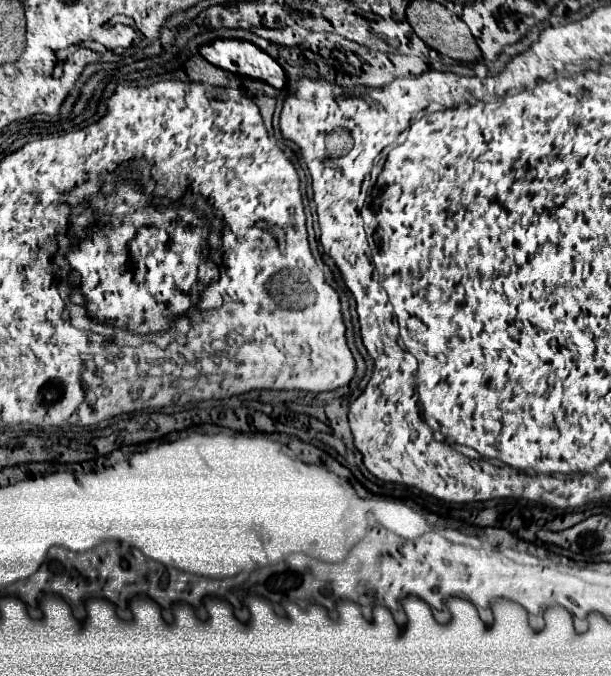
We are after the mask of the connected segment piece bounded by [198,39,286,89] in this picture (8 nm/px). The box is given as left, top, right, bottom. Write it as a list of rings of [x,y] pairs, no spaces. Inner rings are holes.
[[[216,39],[198,47],[198,51],[208,63],[234,75],[260,79],[274,89],[282,89],[286,83],[282,67],[254,43],[240,39]]]

